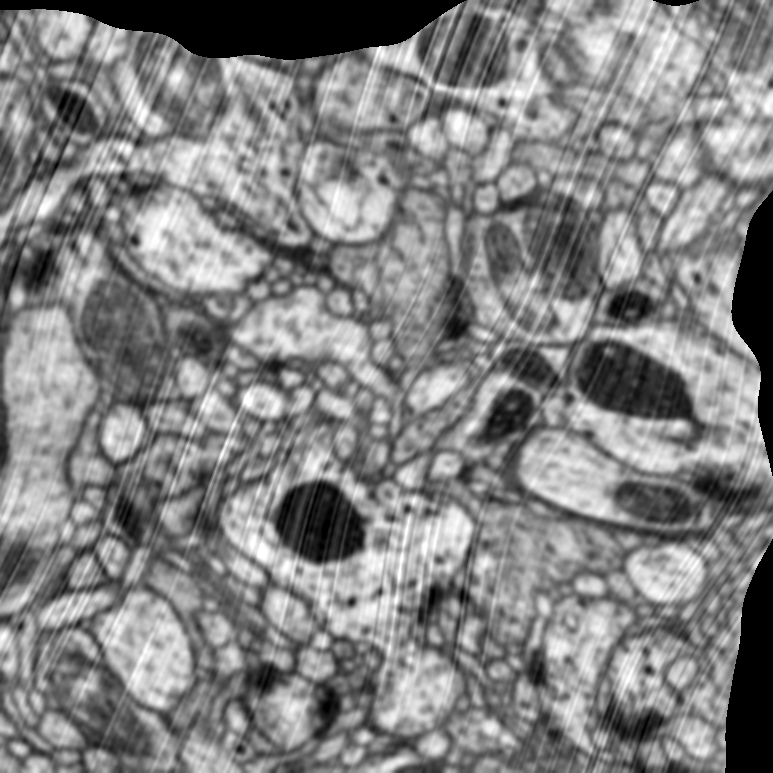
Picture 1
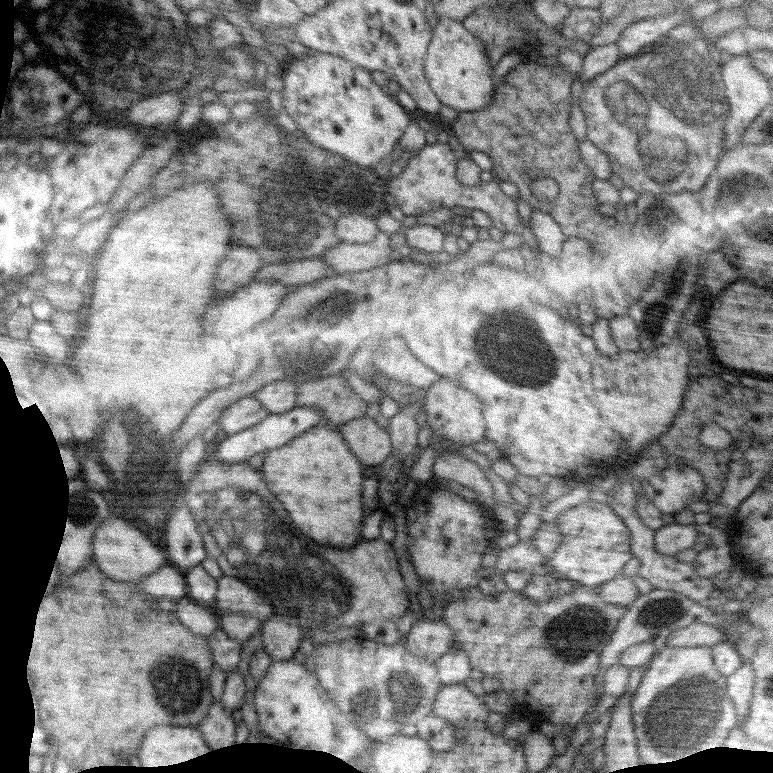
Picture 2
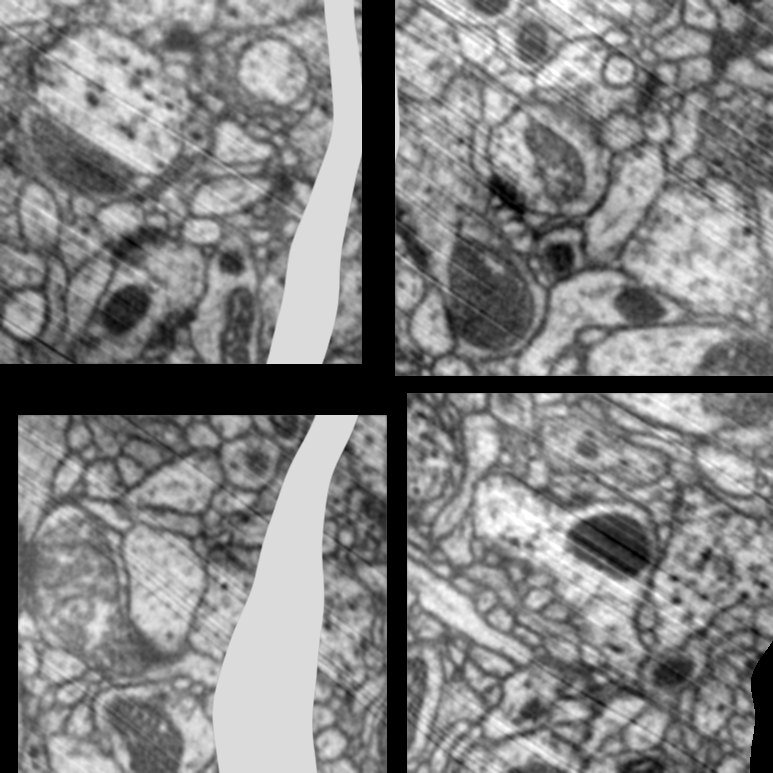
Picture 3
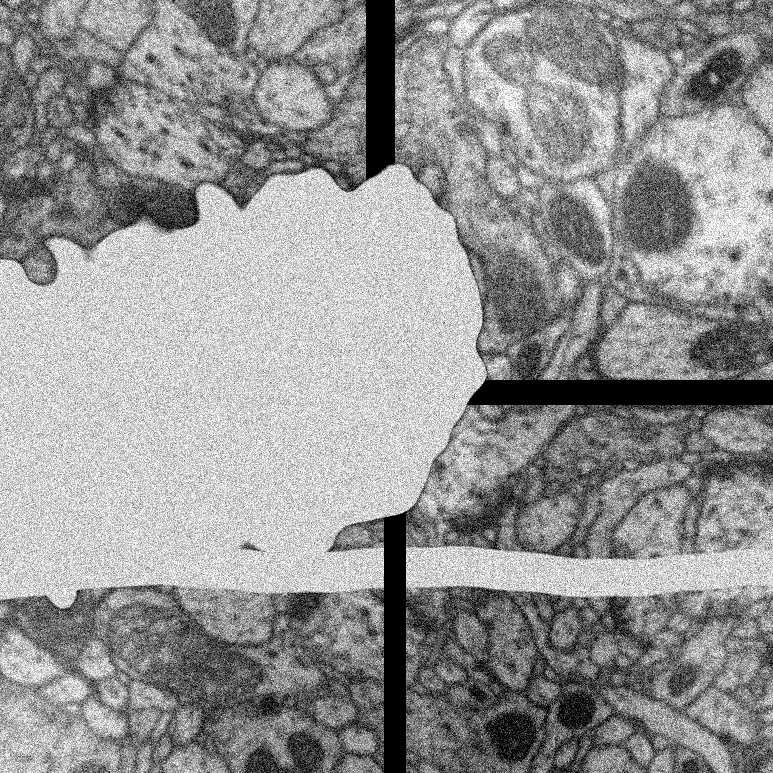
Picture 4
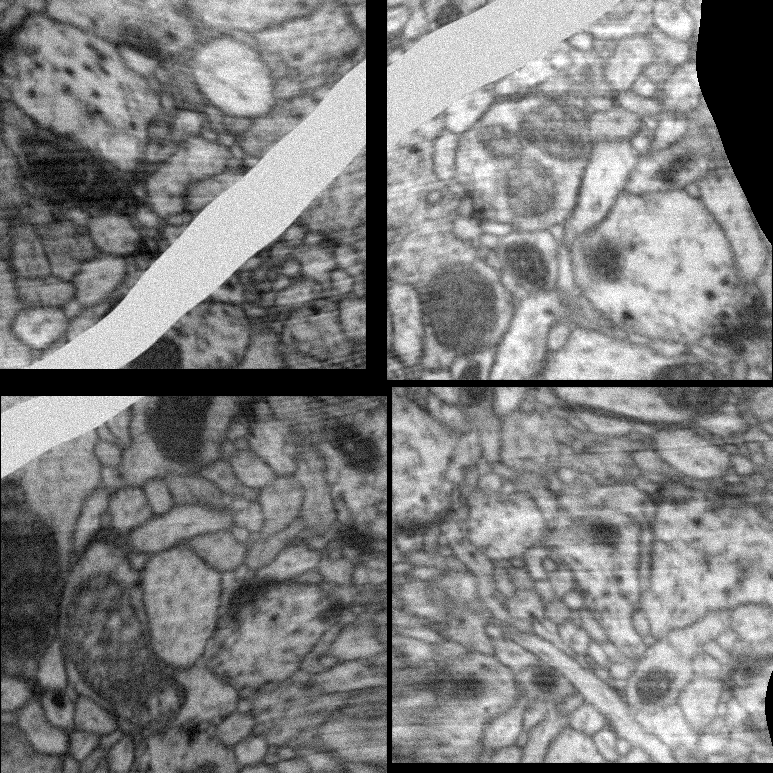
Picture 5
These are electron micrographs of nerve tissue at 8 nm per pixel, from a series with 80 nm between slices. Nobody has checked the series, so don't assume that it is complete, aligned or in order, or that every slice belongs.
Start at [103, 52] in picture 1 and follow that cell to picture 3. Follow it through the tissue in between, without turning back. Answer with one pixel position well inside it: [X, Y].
[16, 0]

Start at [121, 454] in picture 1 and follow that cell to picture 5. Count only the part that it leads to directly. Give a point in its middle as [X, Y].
[36, 328]

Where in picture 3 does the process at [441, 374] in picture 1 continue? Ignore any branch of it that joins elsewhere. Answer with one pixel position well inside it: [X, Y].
[429, 328]

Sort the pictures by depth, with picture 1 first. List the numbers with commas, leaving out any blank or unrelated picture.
1, 2, 4, 5, 3

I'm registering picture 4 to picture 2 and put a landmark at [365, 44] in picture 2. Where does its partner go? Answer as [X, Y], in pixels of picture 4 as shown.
[184, 82]

